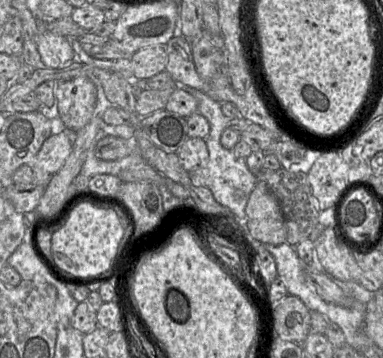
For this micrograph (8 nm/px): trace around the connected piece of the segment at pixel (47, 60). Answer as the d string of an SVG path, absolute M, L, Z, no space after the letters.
M40 22L38 52L47 68L62 68L75 60L75 53L68 39L46 29L46 22Z

